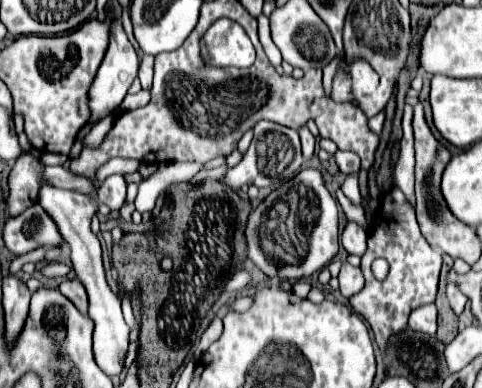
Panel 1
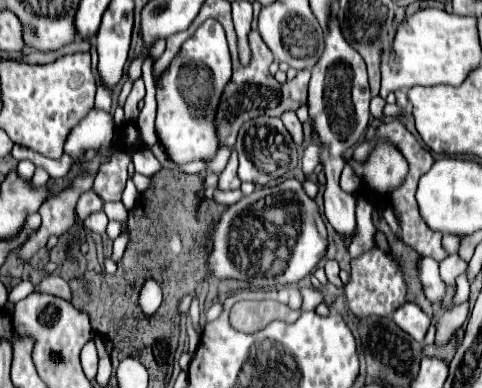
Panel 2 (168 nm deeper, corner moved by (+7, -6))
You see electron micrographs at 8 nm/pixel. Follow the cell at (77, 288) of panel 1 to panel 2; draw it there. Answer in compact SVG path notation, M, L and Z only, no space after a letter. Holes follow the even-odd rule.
M50 274L50 276L44 276L44 280L40 282L38 286L38 292L44 292L44 294L52 294L52 296L58 296L58 298L64 298L64 300L72 300L72 294L70 294L70 286L66 280L62 280L60 276L56 274Z

